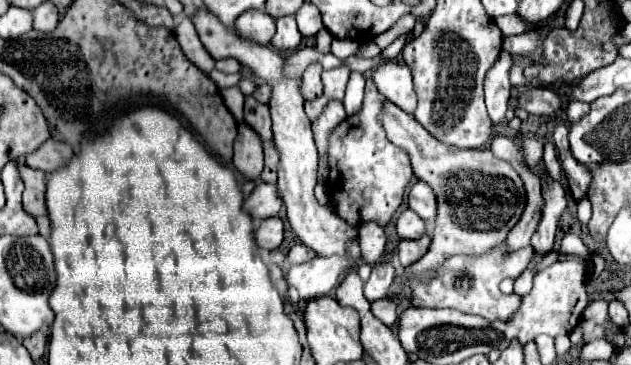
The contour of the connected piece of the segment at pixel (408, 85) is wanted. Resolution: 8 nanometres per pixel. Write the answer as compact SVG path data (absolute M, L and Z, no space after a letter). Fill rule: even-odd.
M386 61L374 71L372 79L378 91L388 101L398 105L406 113L416 111L416 91L412 83L412 73L408 71L406 65L400 65L396 61Z

